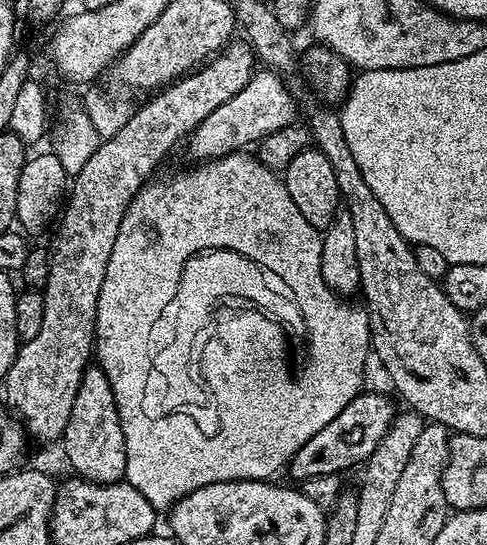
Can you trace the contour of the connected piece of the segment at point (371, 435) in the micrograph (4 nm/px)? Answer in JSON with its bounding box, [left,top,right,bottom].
[288,392,395,483]

